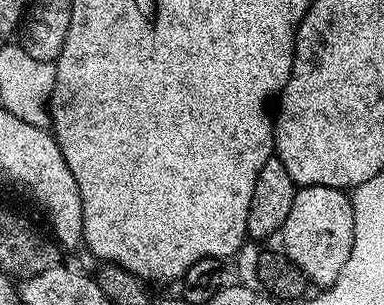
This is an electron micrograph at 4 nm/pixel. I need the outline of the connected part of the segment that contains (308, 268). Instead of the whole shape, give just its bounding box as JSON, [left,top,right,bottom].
[279,186,355,286]

